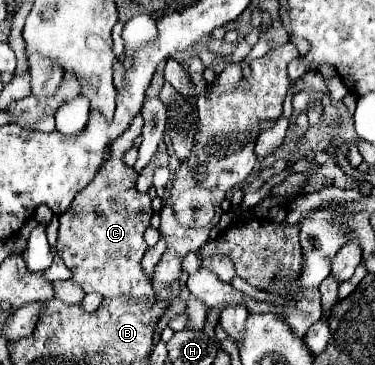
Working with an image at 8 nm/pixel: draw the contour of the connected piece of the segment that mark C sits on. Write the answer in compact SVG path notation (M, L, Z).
M137 114L129 128L111 142L109 160L59 216L59 238L55 248L65 266L73 272L71 280L75 280L85 294L97 292L103 298L129 298L149 304L149 298L153 302L153 288L141 268L141 258L147 252L143 232L153 216L151 196L135 188L139 174L123 162L125 152L133 146L141 128L143 118Z

